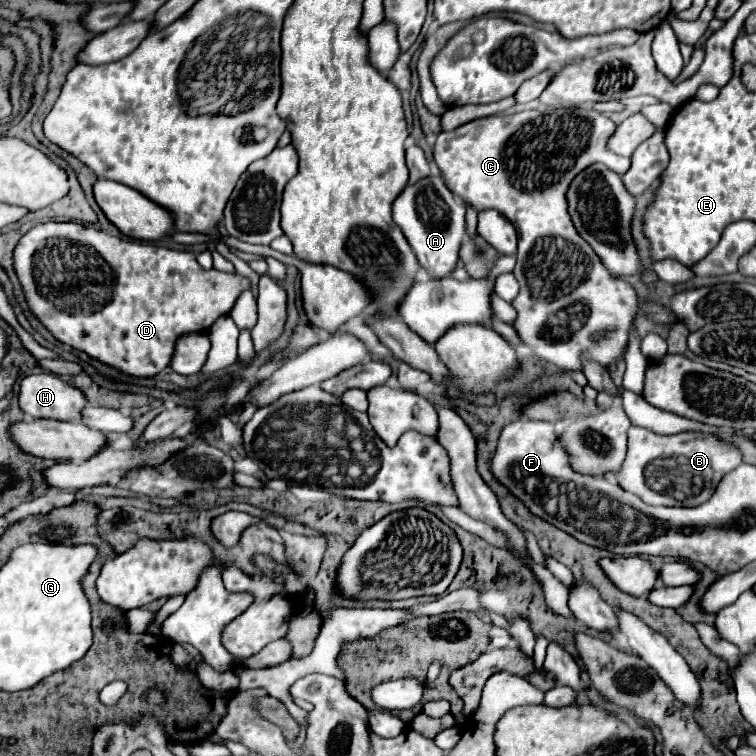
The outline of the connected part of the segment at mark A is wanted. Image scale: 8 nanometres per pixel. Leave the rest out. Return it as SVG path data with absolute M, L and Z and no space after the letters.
M430 176L414 186L408 186L394 200L394 222L404 232L418 258L418 264L430 278L442 280L452 274L460 260L460 246L466 236L466 206L456 200L454 194L450 194L442 178Z

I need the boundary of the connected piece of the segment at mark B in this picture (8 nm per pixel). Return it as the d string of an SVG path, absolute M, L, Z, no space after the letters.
M646 428L628 430L628 452L624 464L612 472L612 478L628 492L634 492L646 504L654 506L698 506L706 502L726 472L742 464L738 446L702 432L682 432L658 436Z

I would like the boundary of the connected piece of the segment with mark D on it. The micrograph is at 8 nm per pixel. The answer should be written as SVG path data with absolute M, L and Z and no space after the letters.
M46 222L46 224L38 224L34 226L28 234L22 236L22 240L18 242L16 250L14 250L14 270L22 282L26 300L32 308L32 312L40 318L40 322L52 332L52 336L76 350L84 350L86 354L90 354L90 358L96 358L104 364L116 366L118 370L122 370L124 374L130 376L154 376L156 372L160 372L162 368L168 366L170 362L170 354L174 348L174 340L182 334L182 332L206 332L212 322L224 314L230 312L230 308L234 306L234 300L240 296L242 290L248 290L248 280L238 276L238 274L224 274L218 270L204 270L198 262L196 256L192 252L178 252L178 250L170 250L170 248L162 248L162 246L152 246L152 244L140 244L134 240L122 240L116 236L110 236L102 230L94 230L94 228L86 228L84 224L76 224L76 222Z

